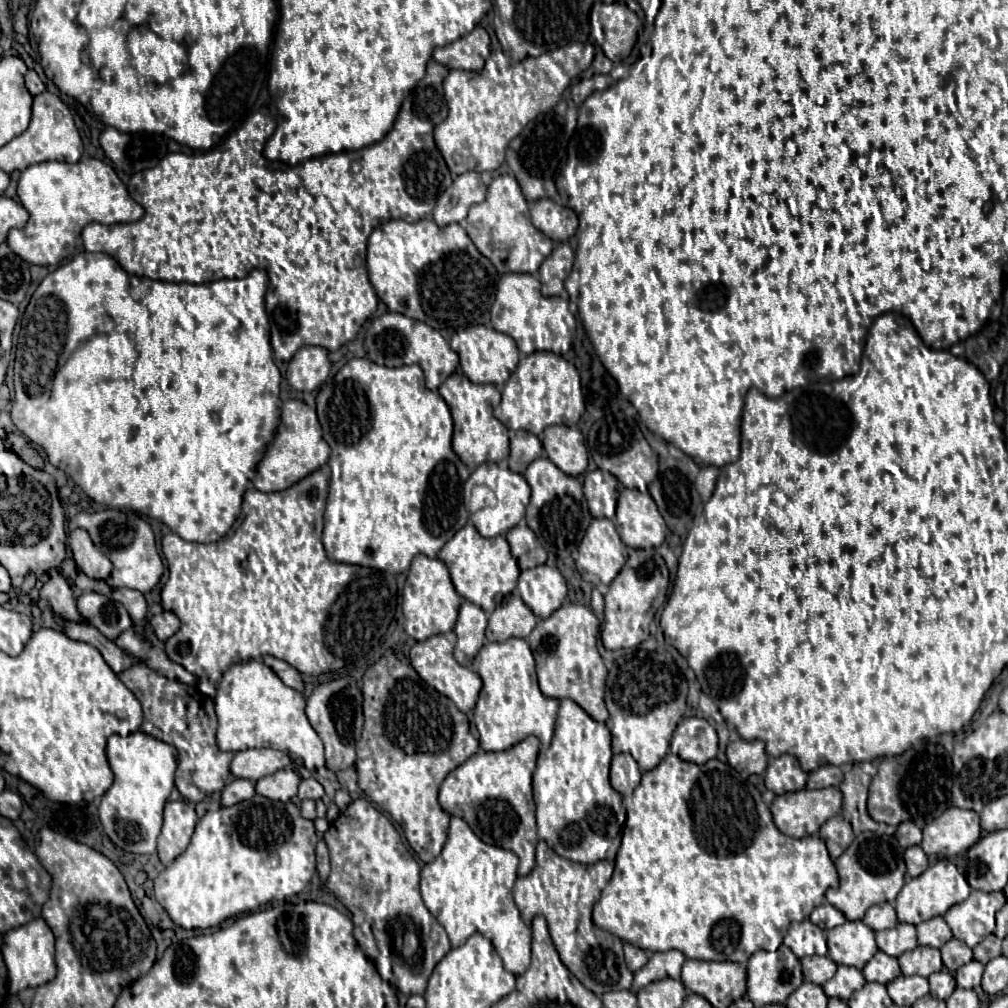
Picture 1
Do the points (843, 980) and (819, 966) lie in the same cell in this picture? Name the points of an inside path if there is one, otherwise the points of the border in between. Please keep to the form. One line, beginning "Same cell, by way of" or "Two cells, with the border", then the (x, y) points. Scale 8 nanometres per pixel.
Two cells, with the border (822, 986), (826, 981), (834, 977), (839, 966)

